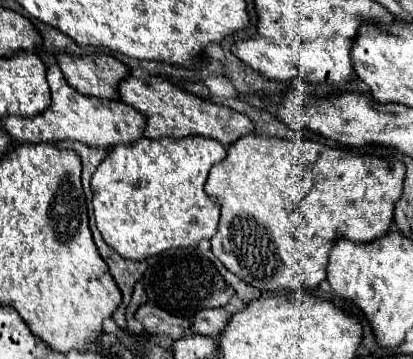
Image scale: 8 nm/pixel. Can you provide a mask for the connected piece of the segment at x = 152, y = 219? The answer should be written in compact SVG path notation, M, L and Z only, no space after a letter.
M207 137L183 139L139 139L135 145L119 145L109 151L91 179L93 213L97 229L107 245L129 261L143 261L167 249L195 247L201 239L211 239L219 223L219 205L207 197L203 185L211 167L225 157L225 147Z

